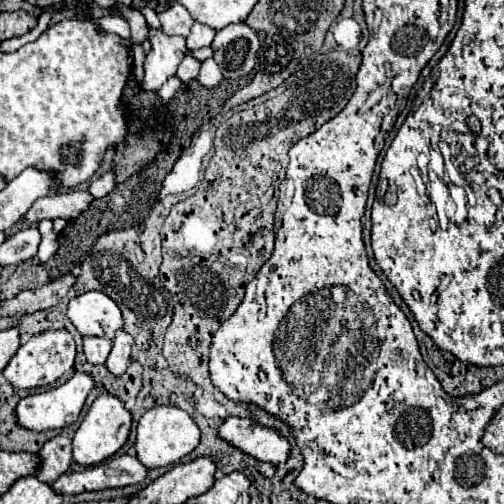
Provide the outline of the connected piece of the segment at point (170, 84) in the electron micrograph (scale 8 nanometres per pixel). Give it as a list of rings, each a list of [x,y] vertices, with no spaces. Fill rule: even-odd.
[[[170,77],[170,79],[160,87],[160,91],[158,91],[160,99],[162,99],[162,101],[168,101],[170,97],[174,97],[174,93],[180,89],[180,85],[182,85],[182,81],[180,81],[178,77]]]

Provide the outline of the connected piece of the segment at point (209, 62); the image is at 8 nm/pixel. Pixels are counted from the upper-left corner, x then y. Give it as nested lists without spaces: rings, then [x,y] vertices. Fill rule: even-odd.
[[[206,59],[202,63],[202,85],[204,87],[216,87],[220,81],[222,81],[220,67],[216,65],[214,59]]]

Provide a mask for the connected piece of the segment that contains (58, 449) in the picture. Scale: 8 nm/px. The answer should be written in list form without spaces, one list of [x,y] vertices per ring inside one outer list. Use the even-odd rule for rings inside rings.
[[[56,435],[44,443],[40,449],[40,467],[36,477],[44,483],[54,483],[60,475],[64,475],[72,465],[72,439],[64,435]]]

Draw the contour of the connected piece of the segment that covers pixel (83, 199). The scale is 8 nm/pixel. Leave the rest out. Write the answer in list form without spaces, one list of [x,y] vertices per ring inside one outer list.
[[[76,189],[70,193],[56,193],[56,195],[48,195],[42,197],[34,203],[34,207],[30,207],[30,211],[24,215],[24,219],[28,223],[38,223],[42,219],[74,219],[78,217],[82,211],[88,209],[88,205],[94,201],[94,197],[86,191],[86,189]]]

